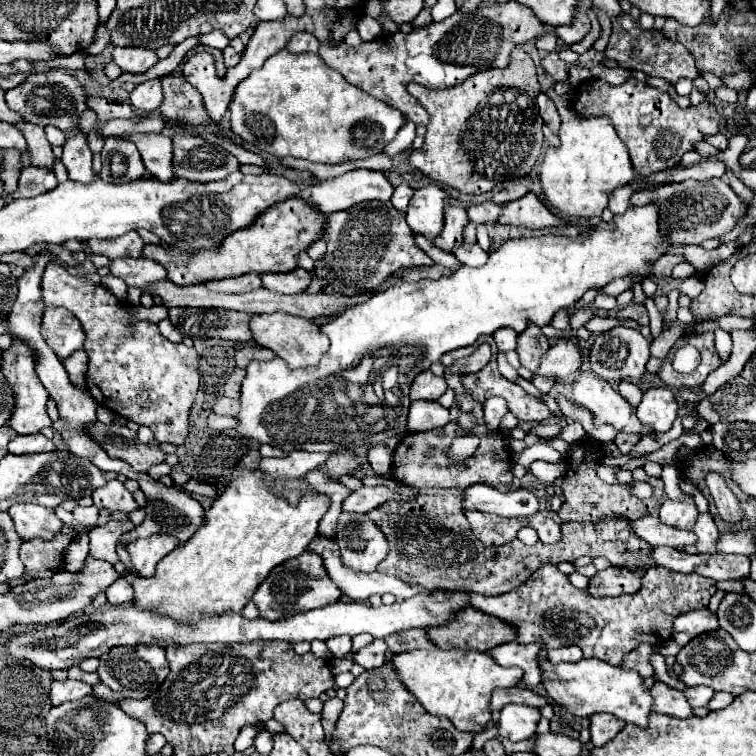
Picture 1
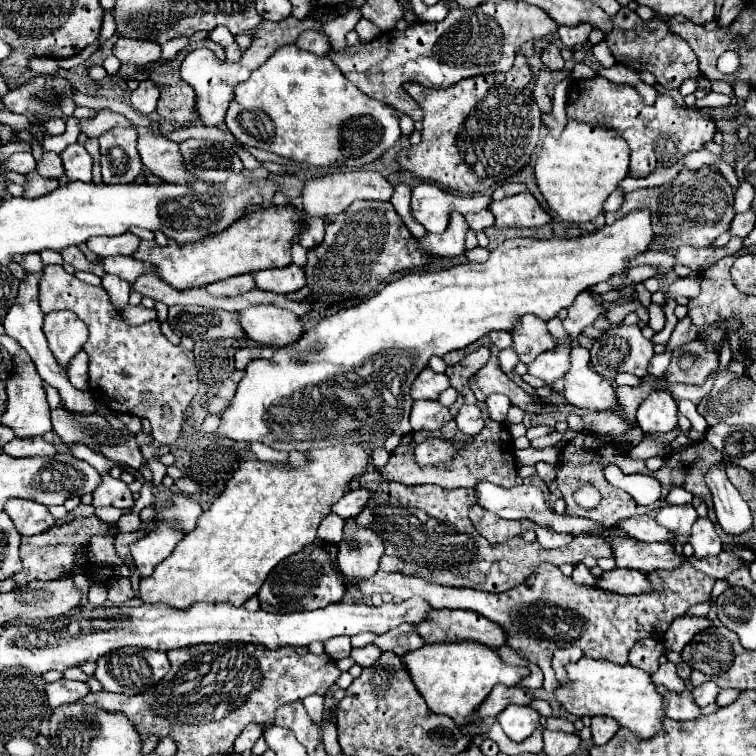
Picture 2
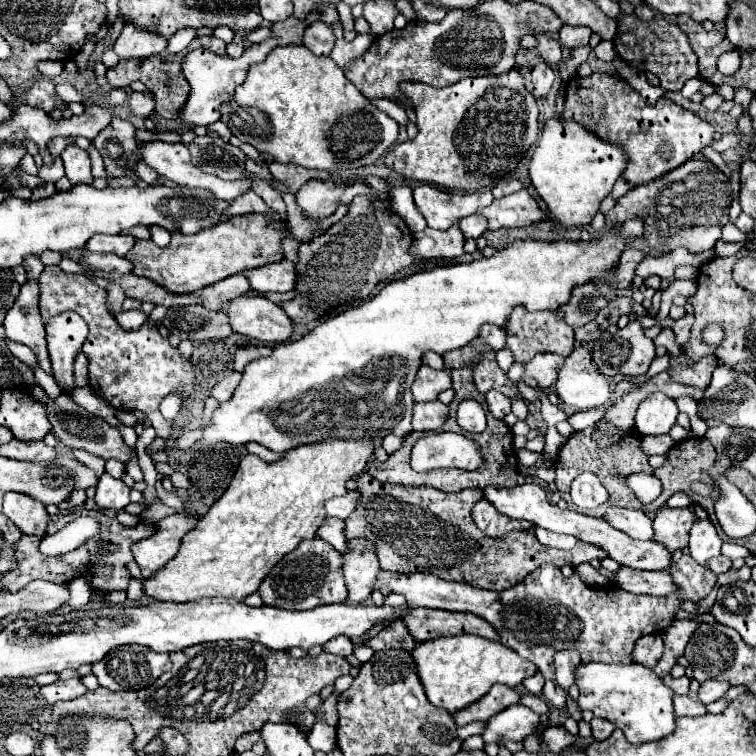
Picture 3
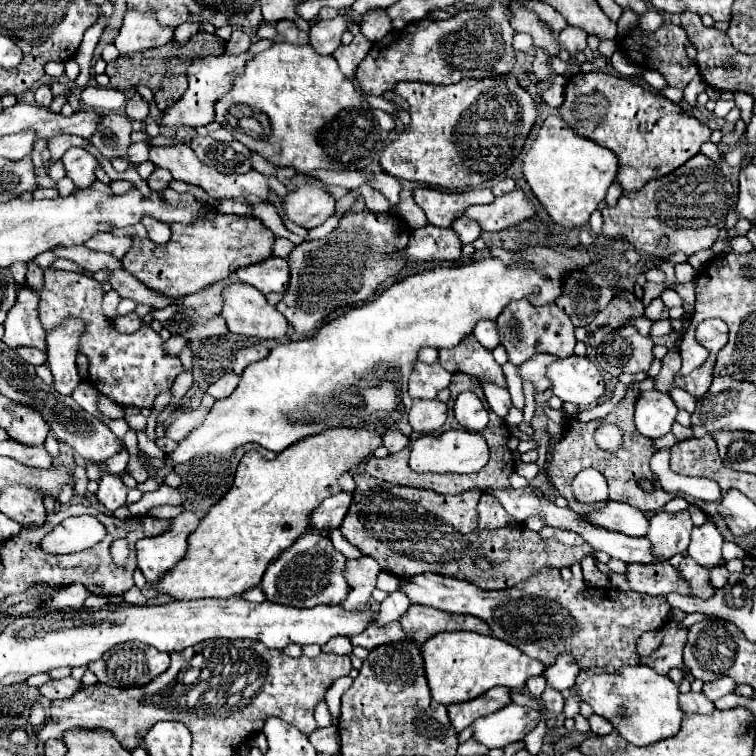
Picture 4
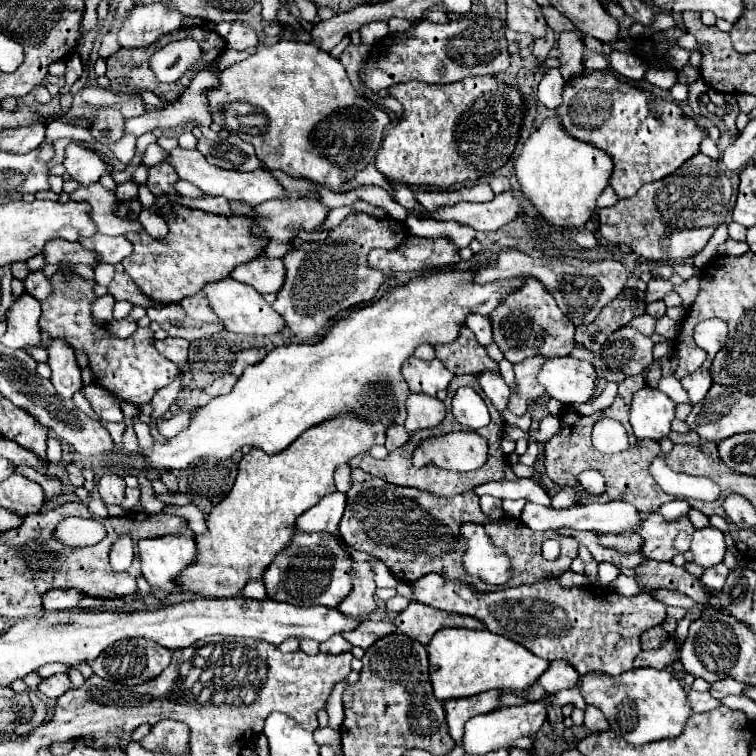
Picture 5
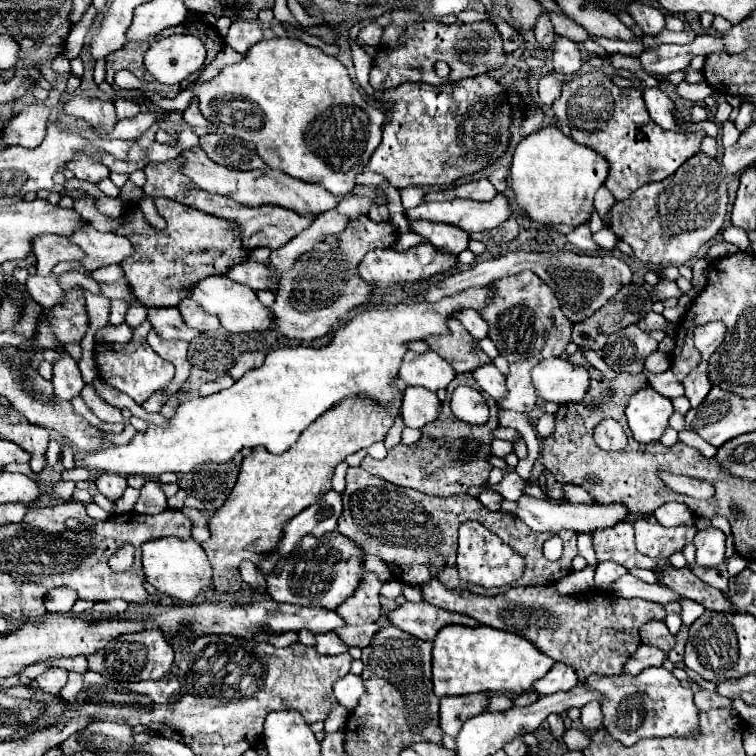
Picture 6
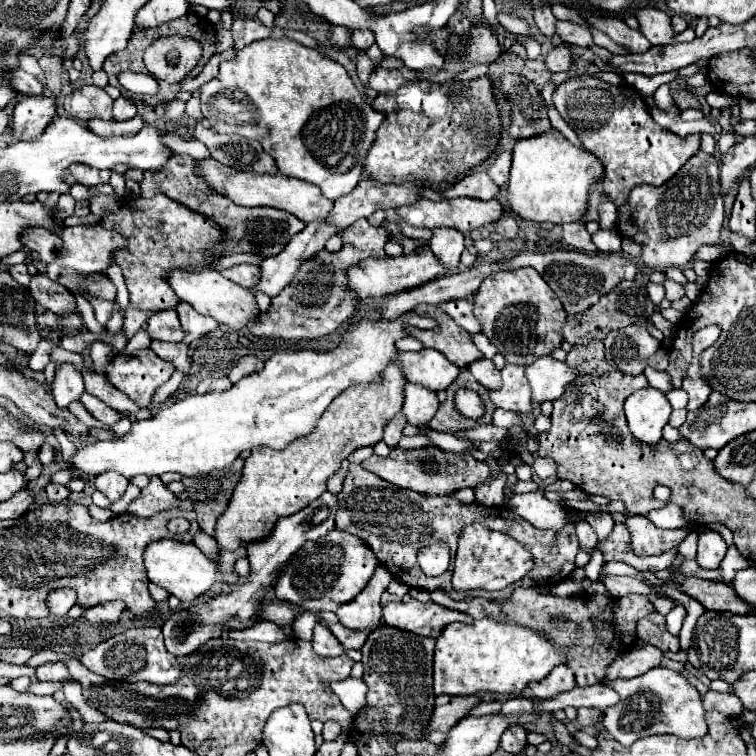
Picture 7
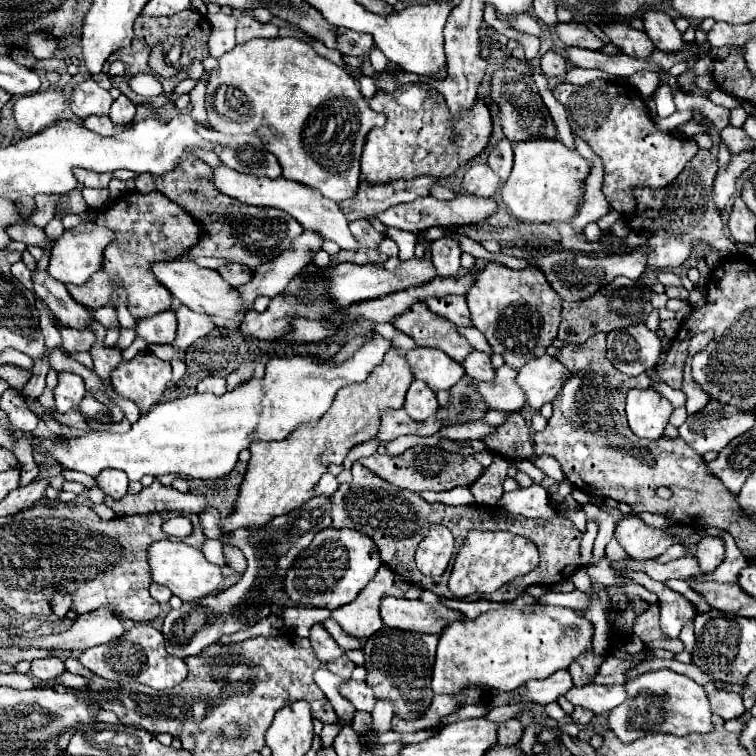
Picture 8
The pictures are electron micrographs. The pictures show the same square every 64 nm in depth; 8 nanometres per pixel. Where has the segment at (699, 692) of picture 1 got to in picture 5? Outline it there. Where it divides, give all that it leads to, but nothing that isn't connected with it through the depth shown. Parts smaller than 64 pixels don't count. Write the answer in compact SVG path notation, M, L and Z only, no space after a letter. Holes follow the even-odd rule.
M724 678L724 680L718 680L718 682L714 682L714 684L710 686L710 694L720 700L720 698L724 698L724 696L728 696L728 694L742 694L744 688L746 688L746 684L740 684L740 682L736 682L736 680Z

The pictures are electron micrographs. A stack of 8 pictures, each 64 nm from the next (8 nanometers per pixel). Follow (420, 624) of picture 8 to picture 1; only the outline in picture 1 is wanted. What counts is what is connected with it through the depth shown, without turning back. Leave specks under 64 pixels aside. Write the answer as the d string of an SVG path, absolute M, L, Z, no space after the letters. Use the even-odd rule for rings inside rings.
M476 608L462 610L454 620L444 624L444 628L428 628L428 638L442 650L462 648L486 652L498 644L516 640L516 628L488 616Z

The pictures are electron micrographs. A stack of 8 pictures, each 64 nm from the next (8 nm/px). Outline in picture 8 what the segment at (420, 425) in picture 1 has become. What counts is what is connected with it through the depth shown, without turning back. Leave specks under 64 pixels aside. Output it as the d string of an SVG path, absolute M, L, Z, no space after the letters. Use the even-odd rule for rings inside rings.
M414 380L406 392L406 402L404 402L404 410L408 412L408 416L416 422L424 422L430 416L436 414L438 410L438 400L436 394L420 380Z

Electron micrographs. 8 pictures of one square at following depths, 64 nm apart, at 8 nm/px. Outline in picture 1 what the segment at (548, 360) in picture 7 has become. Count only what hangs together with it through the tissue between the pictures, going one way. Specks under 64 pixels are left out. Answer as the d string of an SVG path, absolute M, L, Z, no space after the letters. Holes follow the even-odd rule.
M578 372L578 378L572 384L572 400L574 404L584 406L594 416L594 426L610 424L614 426L614 430L624 434L654 434L650 426L642 424L636 418L634 408L616 390L612 390L606 380L598 378L592 372Z

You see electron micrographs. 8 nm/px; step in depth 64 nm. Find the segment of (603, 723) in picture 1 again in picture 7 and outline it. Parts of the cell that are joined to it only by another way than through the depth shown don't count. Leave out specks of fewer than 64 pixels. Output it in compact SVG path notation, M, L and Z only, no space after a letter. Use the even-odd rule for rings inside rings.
M580 708L576 720L580 726L594 726L600 720L600 712L596 708Z

